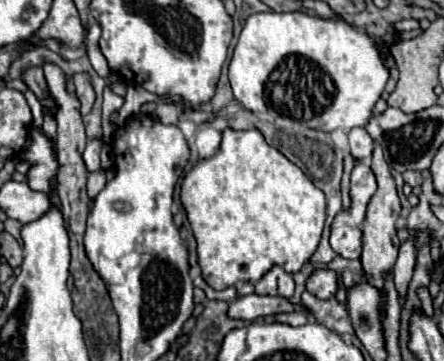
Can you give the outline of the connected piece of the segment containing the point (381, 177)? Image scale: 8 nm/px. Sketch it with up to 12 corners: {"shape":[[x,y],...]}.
{"shape":[[380,145],[372,171],[378,191],[364,221],[364,273],[382,289],[394,267],[400,215],[394,179]]}

